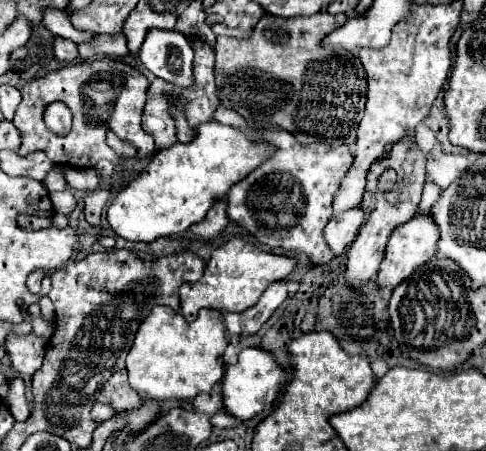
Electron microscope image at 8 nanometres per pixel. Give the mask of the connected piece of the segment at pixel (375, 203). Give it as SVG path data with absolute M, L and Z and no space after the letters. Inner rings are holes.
M401 141L401 145L393 147L391 157L385 161L375 161L367 173L367 189L363 195L363 205L365 205L365 225L361 225L353 245L349 247L347 253L347 271L345 279L347 285L353 289L361 289L371 277L377 275L377 265L381 263L381 253L385 253L385 241L389 241L391 233L395 227L407 223L413 213L417 211L417 205L421 201L421 191L425 183L425 153L419 149L415 141ZM393 169L395 171L395 183L393 187L381 191L379 189L379 179L381 175Z

